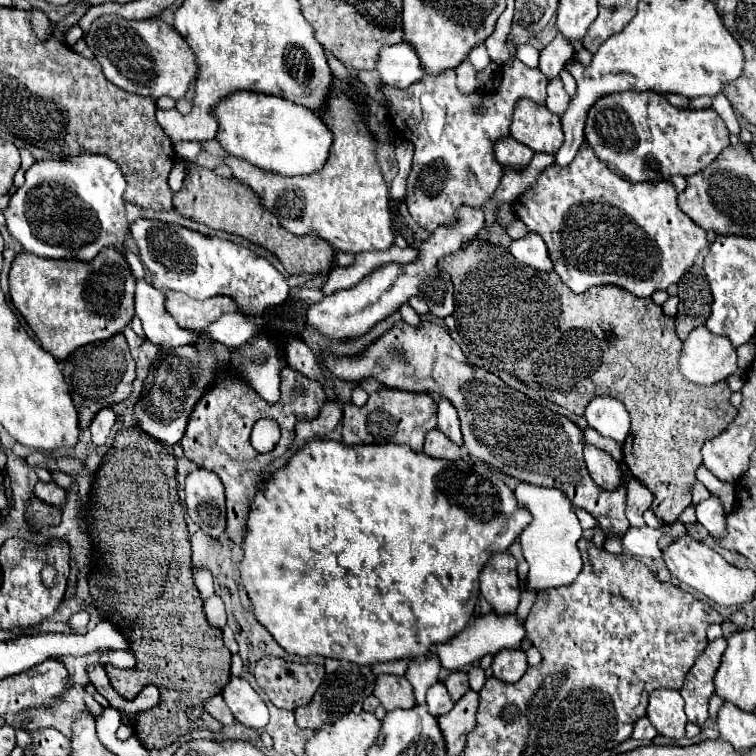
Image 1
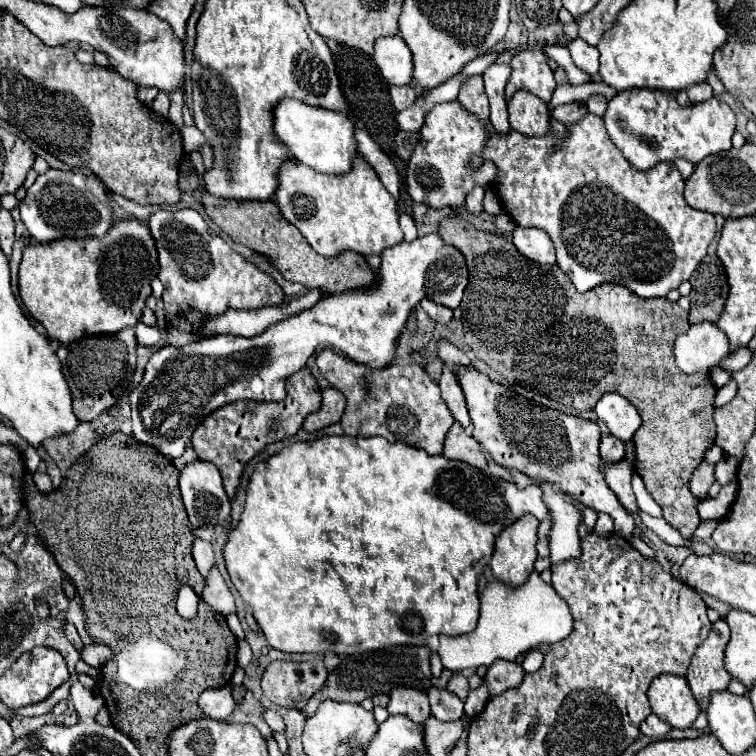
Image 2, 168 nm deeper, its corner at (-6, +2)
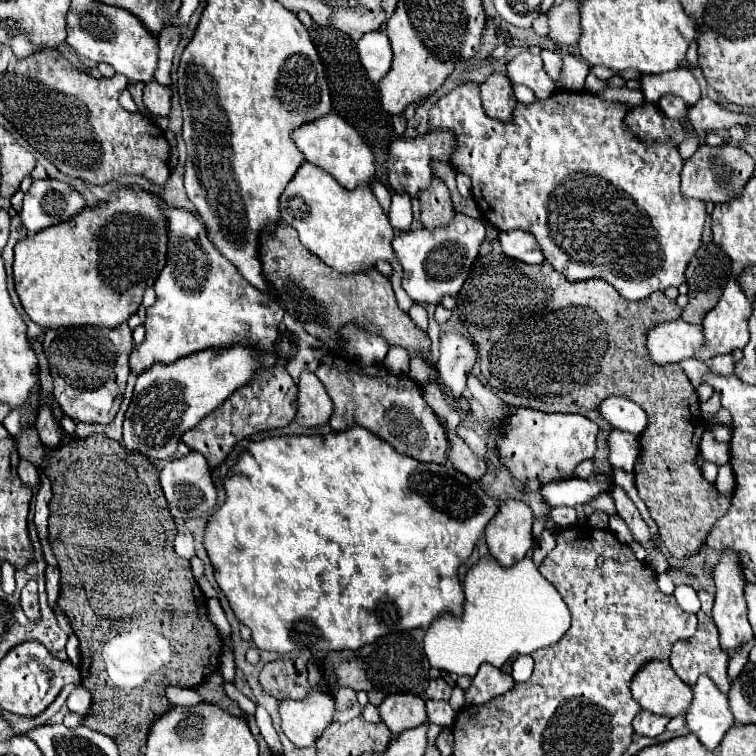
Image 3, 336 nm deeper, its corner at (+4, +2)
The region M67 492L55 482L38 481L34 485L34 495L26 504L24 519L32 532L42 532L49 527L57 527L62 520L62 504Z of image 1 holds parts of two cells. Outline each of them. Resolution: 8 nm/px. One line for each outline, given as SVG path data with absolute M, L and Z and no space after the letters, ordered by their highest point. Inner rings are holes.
M38 481L34 485L34 495L51 506L62 507L67 498L66 494L67 492L62 487L52 481Z
M32 495L26 504L24 519L32 532L42 532L49 527L57 527L62 520L61 507L55 507Z

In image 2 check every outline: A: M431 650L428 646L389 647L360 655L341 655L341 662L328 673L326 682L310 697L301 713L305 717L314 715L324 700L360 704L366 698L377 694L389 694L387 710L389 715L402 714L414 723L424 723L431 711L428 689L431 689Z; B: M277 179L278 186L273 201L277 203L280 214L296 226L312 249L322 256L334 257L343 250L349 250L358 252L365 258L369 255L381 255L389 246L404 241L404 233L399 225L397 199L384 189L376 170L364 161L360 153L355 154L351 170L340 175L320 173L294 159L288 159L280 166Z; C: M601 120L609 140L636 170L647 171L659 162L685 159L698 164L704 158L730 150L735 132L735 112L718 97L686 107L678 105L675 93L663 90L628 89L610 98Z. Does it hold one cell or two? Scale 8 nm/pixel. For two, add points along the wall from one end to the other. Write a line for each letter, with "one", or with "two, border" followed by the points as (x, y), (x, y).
A: two, border (426, 691), (412, 685), (400, 684), (388, 693)
B: one
C: one

